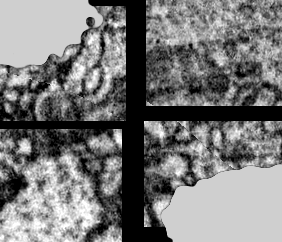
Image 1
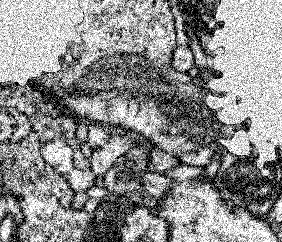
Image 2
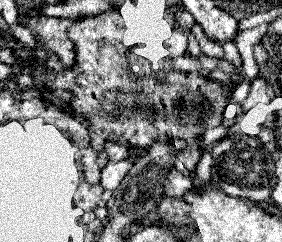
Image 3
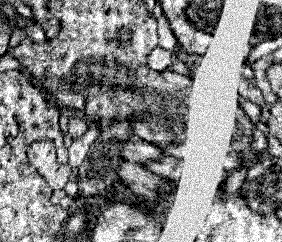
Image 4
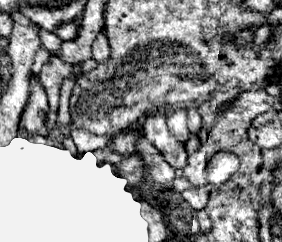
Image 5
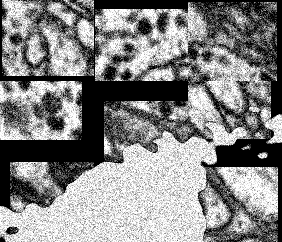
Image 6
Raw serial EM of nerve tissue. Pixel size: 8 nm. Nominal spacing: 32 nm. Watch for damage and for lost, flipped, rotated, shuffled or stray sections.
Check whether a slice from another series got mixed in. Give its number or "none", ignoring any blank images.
6

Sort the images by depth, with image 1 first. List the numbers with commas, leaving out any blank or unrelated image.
1, 5, 2, 4, 3

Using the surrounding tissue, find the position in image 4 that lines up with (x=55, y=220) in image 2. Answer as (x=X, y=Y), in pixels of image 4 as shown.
(x=29, y=217)

